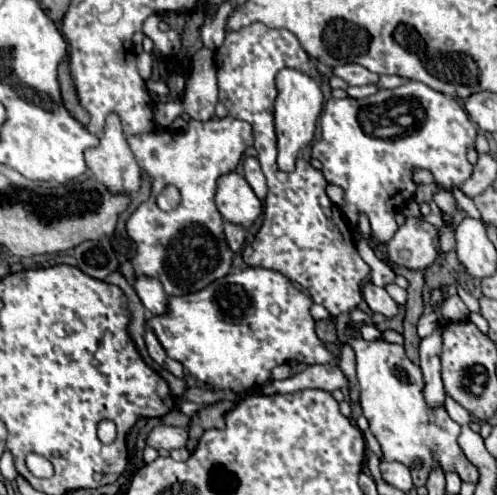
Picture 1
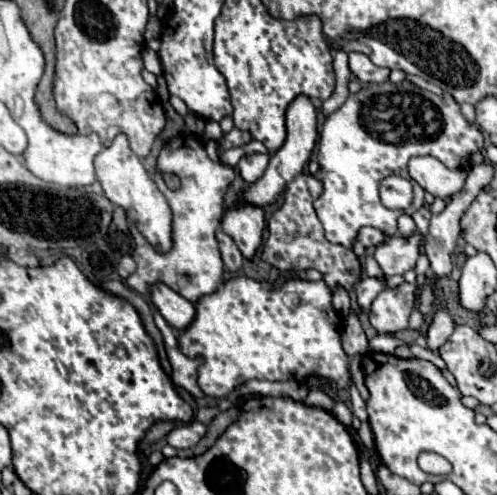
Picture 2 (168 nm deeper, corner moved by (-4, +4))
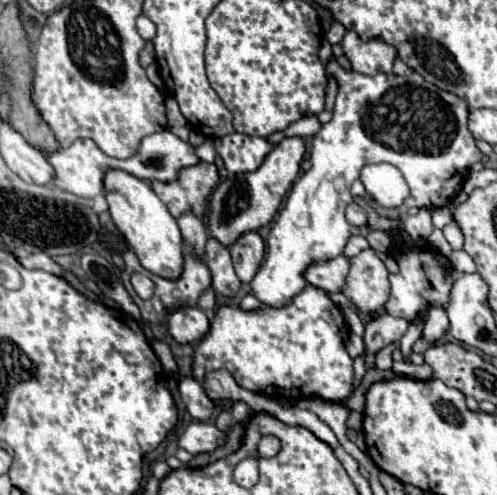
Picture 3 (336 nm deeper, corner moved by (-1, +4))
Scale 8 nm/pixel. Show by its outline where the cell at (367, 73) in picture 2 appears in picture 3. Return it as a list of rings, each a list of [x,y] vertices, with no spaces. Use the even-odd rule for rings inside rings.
[[[347,31],[343,37],[343,51],[351,61],[351,67],[363,75],[389,73],[397,59],[397,49],[383,39],[363,41],[355,31]]]

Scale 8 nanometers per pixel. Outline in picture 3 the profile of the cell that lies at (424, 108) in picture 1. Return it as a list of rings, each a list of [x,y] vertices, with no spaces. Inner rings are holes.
[[[329,59],[329,75],[337,81],[337,99],[333,107],[333,119],[321,127],[311,145],[311,169],[293,183],[293,189],[281,209],[277,221],[271,227],[267,237],[267,257],[255,279],[251,281],[249,293],[253,293],[261,305],[267,307],[287,307],[295,295],[299,295],[309,283],[303,279],[307,267],[331,261],[343,253],[343,247],[349,235],[367,235],[367,227],[353,227],[345,219],[345,207],[353,201],[351,183],[359,177],[359,171],[367,163],[391,163],[395,165],[409,189],[409,203],[415,207],[437,209],[449,203],[451,195],[455,195],[461,187],[463,177],[469,167],[481,161],[481,151],[475,145],[473,135],[467,129],[469,107],[465,99],[439,89],[437,85],[425,81],[421,75],[411,73],[407,77],[399,77],[395,73],[377,73],[377,75],[361,75],[357,71],[343,69],[337,59]]]

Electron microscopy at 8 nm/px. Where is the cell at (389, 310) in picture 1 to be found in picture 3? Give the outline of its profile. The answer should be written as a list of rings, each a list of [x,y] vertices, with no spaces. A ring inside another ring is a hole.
[[[389,313],[375,315],[365,325],[365,369],[375,367],[375,355],[389,343],[401,341],[401,337],[407,333],[409,323],[405,319],[393,317]]]

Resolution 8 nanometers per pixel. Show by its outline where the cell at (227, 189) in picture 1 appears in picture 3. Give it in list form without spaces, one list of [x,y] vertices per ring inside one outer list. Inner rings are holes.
[[[251,231],[245,233],[237,243],[231,245],[231,257],[233,257],[233,267],[241,283],[251,283],[255,277],[257,269],[261,267],[263,253],[265,253],[265,243],[259,237],[259,233]]]

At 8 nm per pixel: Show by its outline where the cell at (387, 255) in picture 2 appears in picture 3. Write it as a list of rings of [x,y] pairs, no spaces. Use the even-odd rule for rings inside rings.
[[[365,249],[349,259],[349,273],[341,293],[365,317],[383,311],[389,299],[389,271],[373,249]]]

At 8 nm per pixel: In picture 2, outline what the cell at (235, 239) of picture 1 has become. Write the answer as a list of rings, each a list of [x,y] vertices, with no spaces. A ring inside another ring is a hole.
[[[218,229],[218,231],[216,231],[216,239],[218,239],[218,243],[220,243],[224,267],[226,267],[228,271],[238,271],[238,269],[242,267],[244,257],[240,255],[240,249],[236,247],[236,243],[232,243],[232,237],[230,237],[230,235],[224,235],[224,231]]]

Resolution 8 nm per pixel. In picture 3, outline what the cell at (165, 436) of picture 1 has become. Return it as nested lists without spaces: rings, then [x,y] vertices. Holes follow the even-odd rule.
[[[191,423],[179,437],[179,447],[191,455],[209,453],[225,443],[225,431],[217,429],[215,423]]]

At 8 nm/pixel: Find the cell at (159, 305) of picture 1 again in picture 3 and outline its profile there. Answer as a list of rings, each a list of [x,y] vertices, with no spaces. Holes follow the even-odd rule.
[[[181,307],[169,313],[169,333],[179,343],[201,341],[209,333],[209,319],[197,307]]]

